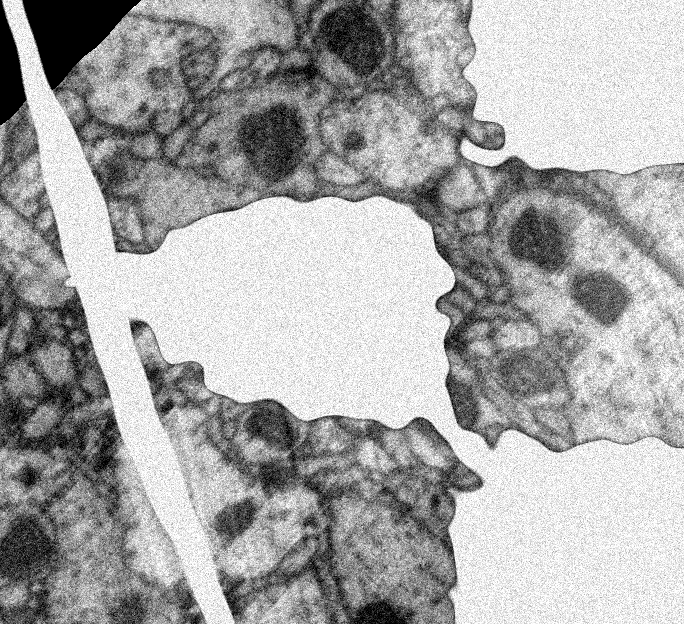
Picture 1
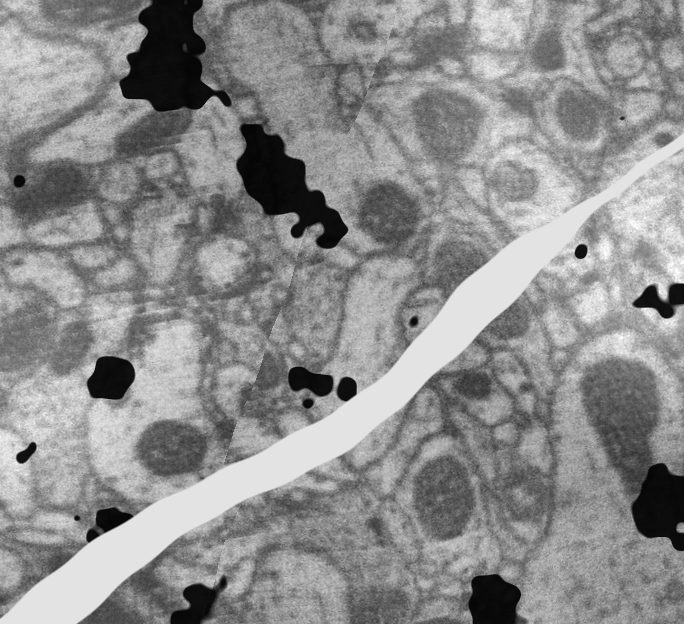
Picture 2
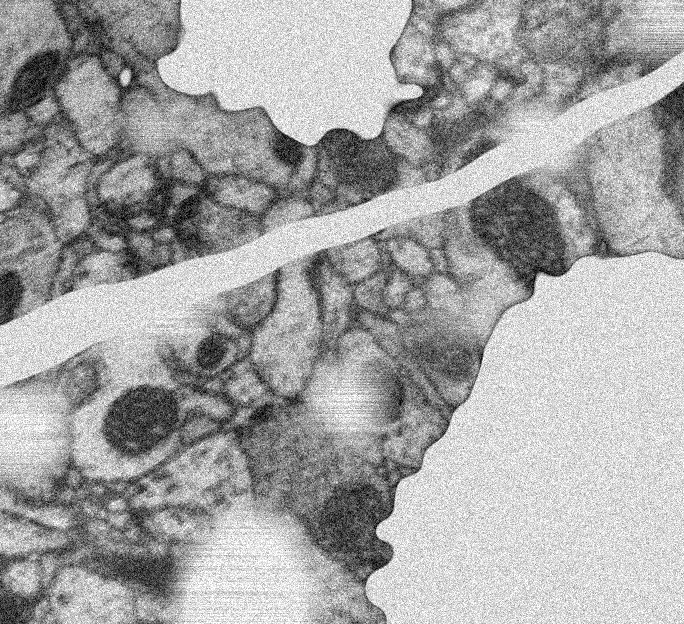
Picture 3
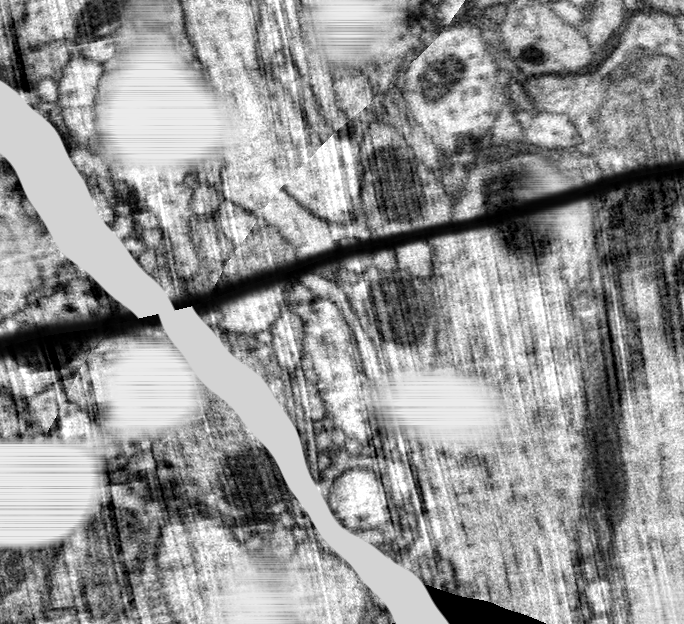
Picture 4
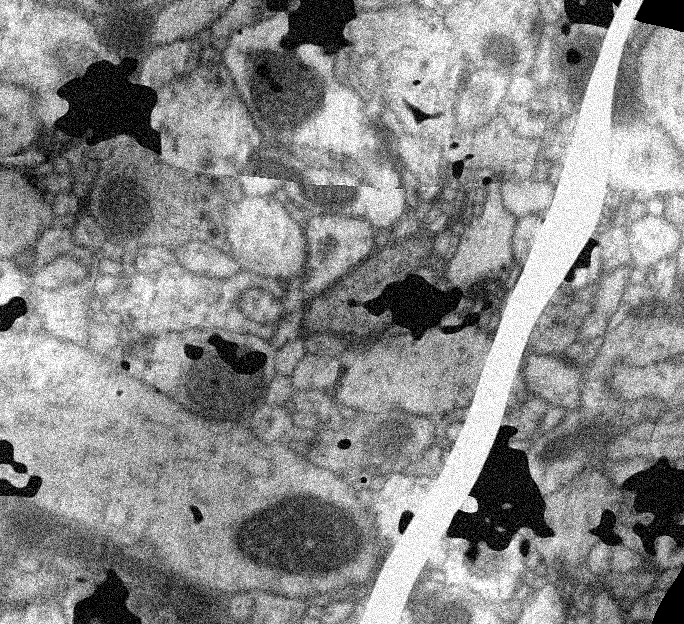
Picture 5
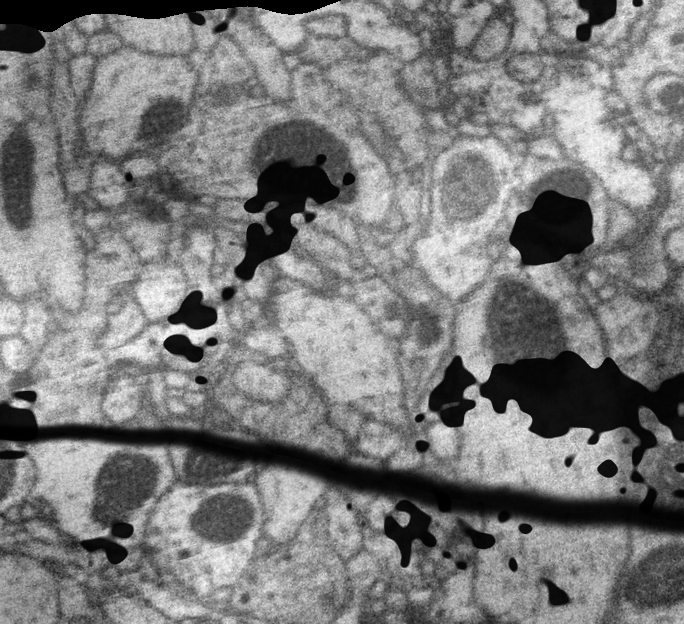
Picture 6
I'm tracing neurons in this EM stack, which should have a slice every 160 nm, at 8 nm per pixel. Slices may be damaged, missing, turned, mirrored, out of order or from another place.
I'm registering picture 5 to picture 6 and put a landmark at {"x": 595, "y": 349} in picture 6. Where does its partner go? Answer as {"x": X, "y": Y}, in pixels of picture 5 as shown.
{"x": 272, "y": 595}

